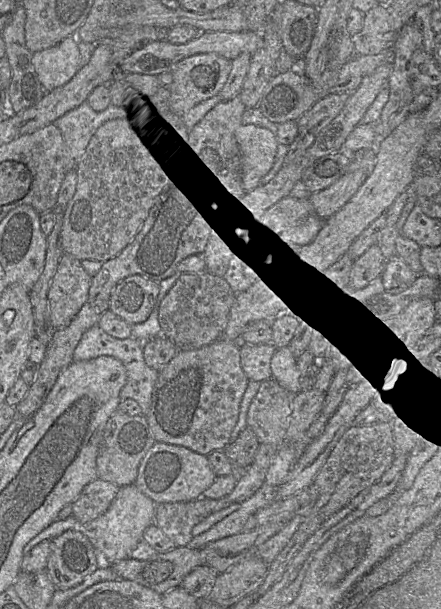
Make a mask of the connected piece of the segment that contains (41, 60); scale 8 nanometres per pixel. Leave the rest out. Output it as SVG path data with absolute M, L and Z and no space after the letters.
M70 36L51 48L33 53L33 66L46 92L64 86L80 69L78 38Z

